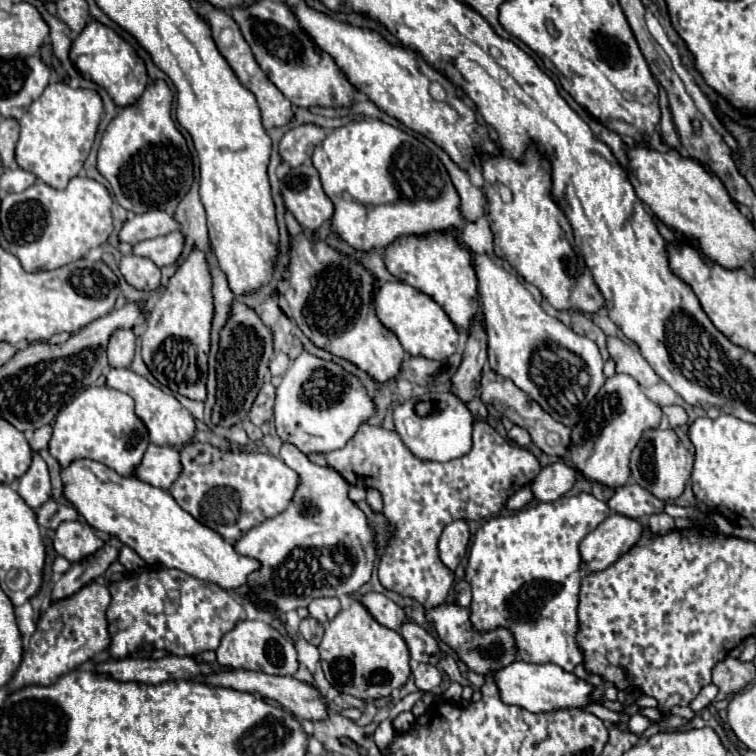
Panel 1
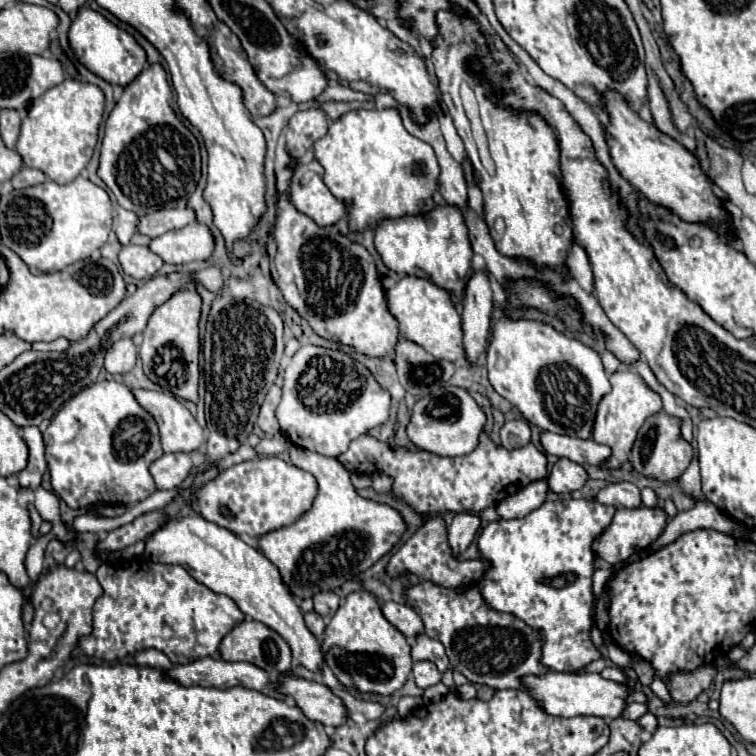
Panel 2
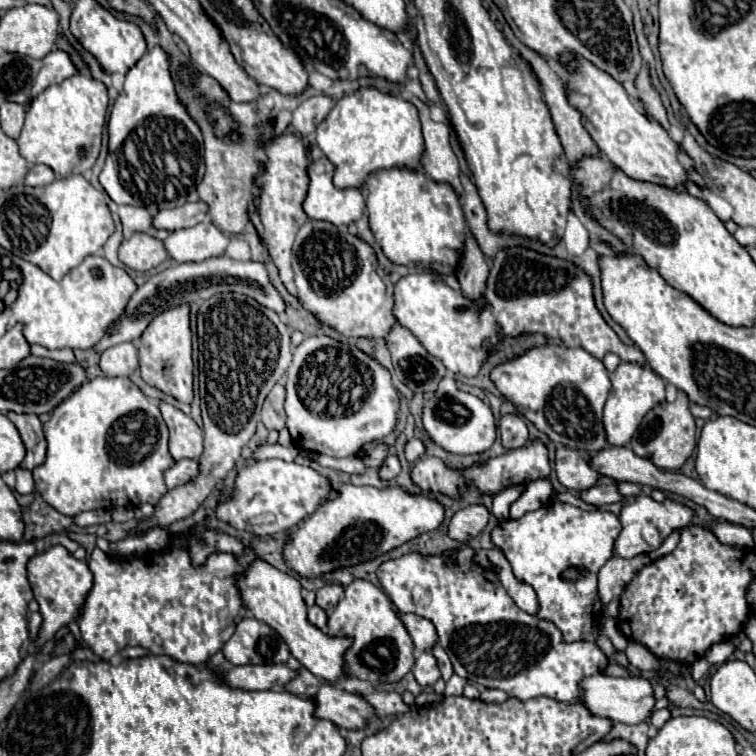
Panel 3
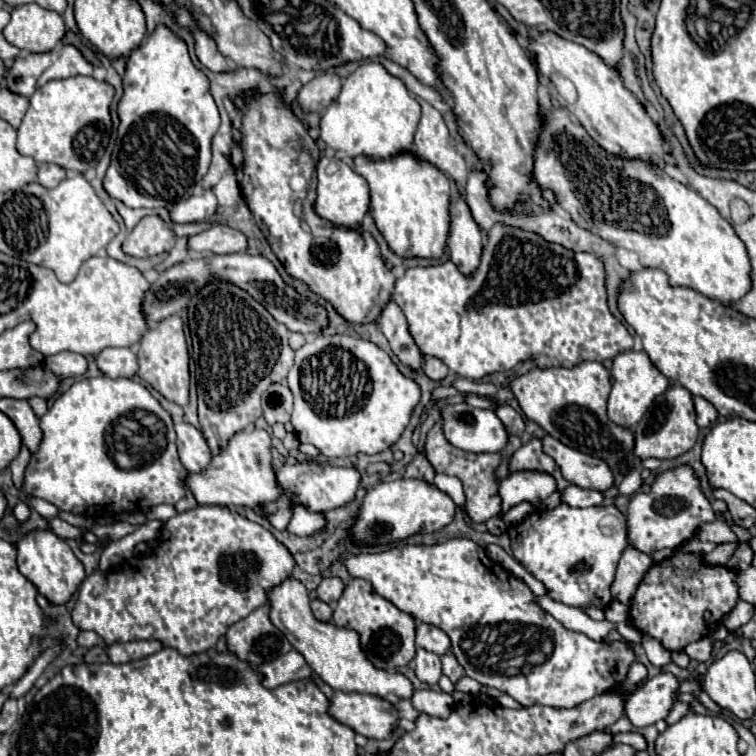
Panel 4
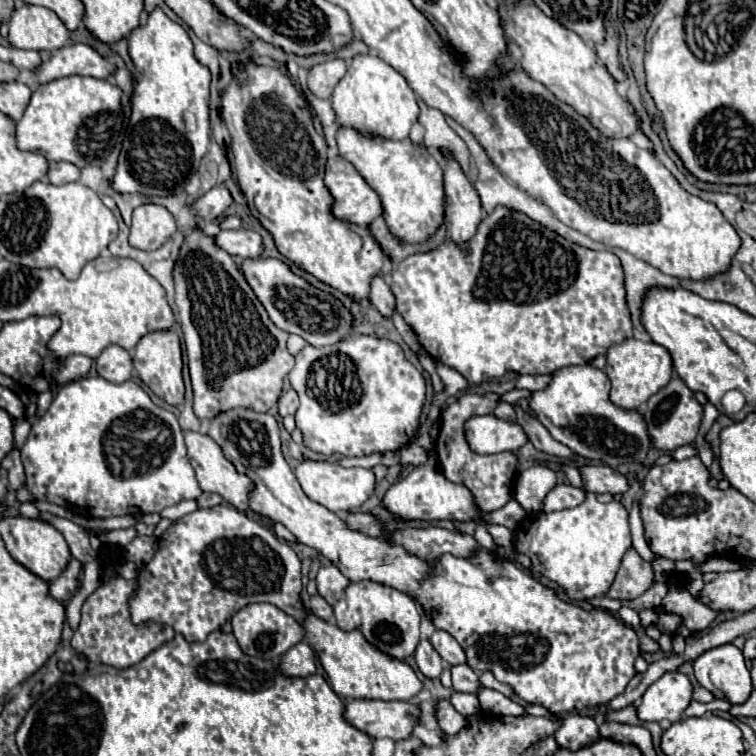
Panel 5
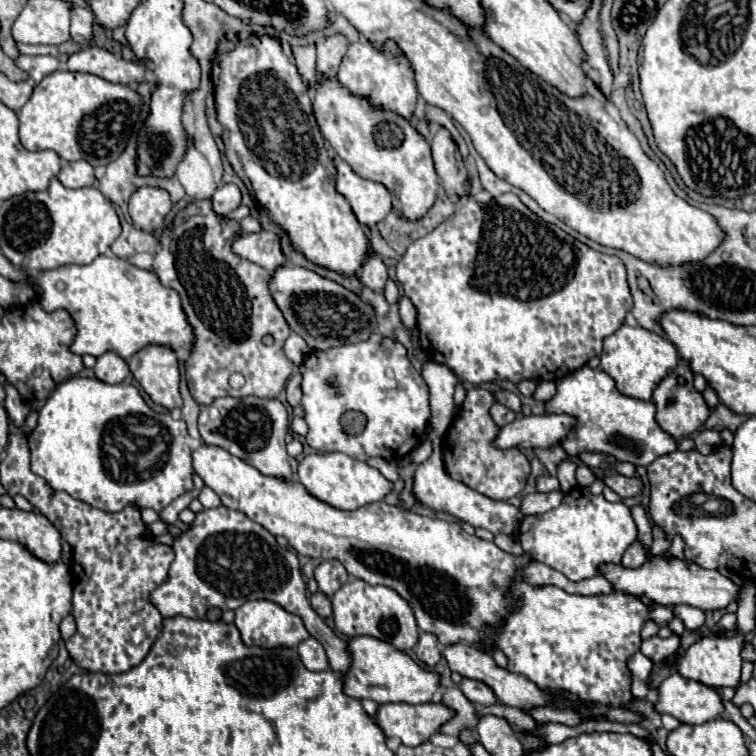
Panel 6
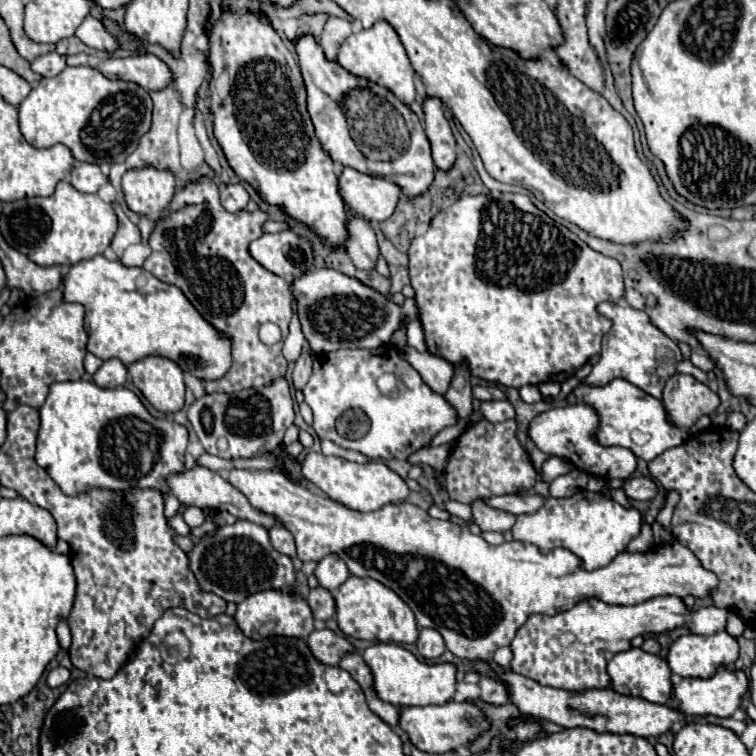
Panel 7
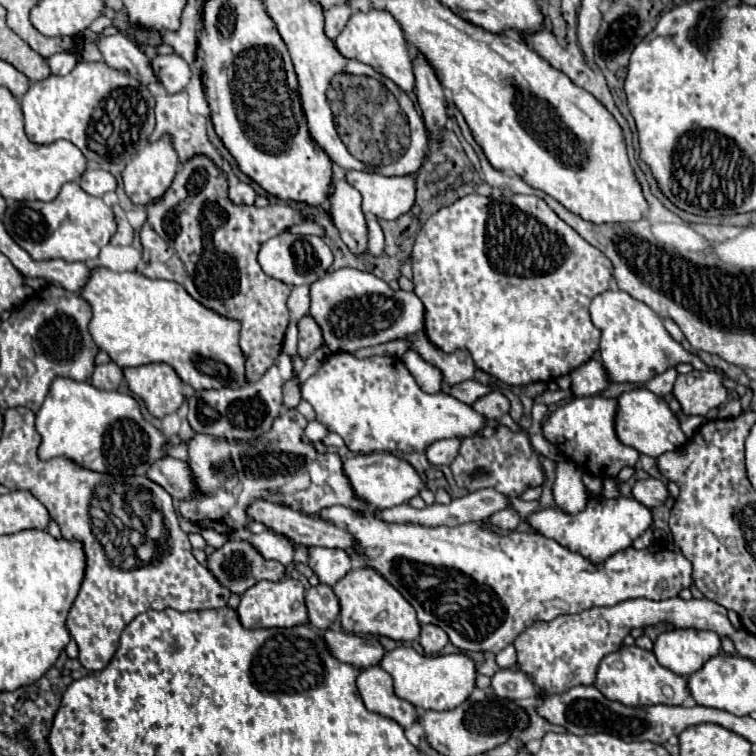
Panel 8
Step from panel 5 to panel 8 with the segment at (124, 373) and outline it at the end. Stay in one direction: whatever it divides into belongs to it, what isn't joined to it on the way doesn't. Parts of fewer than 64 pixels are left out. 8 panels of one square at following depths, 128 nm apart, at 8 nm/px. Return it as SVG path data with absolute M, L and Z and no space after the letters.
M108 362L108 364L96 366L96 370L92 374L92 384L100 390L118 390L122 378L124 378L122 368L114 362Z

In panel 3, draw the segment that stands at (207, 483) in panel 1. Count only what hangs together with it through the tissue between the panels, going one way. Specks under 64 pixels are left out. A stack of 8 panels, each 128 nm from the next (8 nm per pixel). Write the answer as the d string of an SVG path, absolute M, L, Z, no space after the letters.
M262 460L242 468L236 474L232 496L220 500L214 512L218 520L230 524L240 532L274 536L276 532L286 532L296 526L300 520L310 516L318 508L318 504L332 496L334 492L328 478L320 476L314 468L284 460Z

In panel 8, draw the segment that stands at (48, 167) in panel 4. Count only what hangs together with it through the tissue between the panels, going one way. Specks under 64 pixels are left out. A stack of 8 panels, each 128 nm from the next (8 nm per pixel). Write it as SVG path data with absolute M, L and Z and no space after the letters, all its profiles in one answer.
M88 168L80 180L78 180L80 188L86 190L90 196L104 196L110 190L116 190L116 180L110 172L106 170L92 170Z

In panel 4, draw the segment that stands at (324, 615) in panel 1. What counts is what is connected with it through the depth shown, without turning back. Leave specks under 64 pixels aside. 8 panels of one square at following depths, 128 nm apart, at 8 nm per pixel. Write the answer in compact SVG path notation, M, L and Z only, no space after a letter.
M326 576L326 578L318 584L316 592L318 592L318 598L320 598L322 602L326 602L328 606L334 606L334 604L340 600L342 592L344 592L344 582L342 582L340 578Z

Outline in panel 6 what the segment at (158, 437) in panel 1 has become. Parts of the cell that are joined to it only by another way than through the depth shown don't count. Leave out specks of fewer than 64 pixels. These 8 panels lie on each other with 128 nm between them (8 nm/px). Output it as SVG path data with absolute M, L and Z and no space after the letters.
M202 444L192 452L194 472L204 480L208 488L212 488L222 504L230 510L244 512L250 520L264 526L274 536L286 536L292 548L298 554L310 558L324 560L340 560L348 574L362 578L368 584L382 584L396 590L414 610L418 620L418 628L434 634L442 646L466 640L472 646L478 646L482 640L482 626L496 626L498 620L510 610L510 600L506 598L506 590L510 588L510 580L514 576L516 566L524 566L530 556L514 556L500 550L494 542L486 542L474 534L466 534L458 522L446 522L438 518L426 518L402 510L398 506L390 506L386 502L374 502L362 506L352 512L336 510L326 502L310 496L306 488L302 488L296 480L278 480L272 476L262 476L254 466L242 462L220 446Z

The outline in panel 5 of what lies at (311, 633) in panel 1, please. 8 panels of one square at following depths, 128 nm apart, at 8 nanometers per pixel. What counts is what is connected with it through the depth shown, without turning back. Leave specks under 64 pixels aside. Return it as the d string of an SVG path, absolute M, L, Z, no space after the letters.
M316 594L316 596L310 598L310 610L312 610L318 618L322 618L322 620L330 620L330 618L332 618L332 606L330 606L320 594Z

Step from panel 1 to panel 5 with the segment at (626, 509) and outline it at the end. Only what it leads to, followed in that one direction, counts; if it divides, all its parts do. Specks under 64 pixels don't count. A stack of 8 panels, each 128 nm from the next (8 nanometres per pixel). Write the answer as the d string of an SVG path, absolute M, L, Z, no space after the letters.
M556 486L550 496L546 496L546 504L542 506L544 512L554 512L554 510L564 510L564 508L576 508L586 500L584 488L574 488L574 486Z

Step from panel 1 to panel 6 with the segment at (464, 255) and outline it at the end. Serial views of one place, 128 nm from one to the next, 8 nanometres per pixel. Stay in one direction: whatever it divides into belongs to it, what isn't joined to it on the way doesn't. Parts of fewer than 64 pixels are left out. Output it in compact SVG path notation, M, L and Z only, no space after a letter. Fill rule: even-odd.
M338 80L320 82L320 88L316 90L316 96L314 96L314 114L322 130L322 136L330 142L336 154L344 162L348 162L358 176L384 184L388 192L392 194L394 210L398 210L402 218L416 222L424 214L428 214L428 210L436 202L440 184L438 184L438 176L430 156L430 146L410 126L408 120L402 120L400 116L394 116L390 112L382 112L380 108L370 108L368 100L350 96L350 92L346 92L346 88L338 84ZM388 122L394 122L404 132L404 140L396 148L386 148L376 144L378 126Z

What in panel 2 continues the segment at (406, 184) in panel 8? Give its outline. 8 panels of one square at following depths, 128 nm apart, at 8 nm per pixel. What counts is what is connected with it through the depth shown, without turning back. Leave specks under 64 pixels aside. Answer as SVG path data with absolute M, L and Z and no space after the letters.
M316 160L294 168L290 202L318 226L332 226L346 216L346 206L336 200L322 182L322 166Z

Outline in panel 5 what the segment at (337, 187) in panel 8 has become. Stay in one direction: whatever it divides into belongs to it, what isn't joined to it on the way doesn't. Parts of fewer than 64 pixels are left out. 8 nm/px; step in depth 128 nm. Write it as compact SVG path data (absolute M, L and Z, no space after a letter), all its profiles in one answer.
M374 278L372 286L370 286L370 302L372 306L388 320L392 320L394 310L396 310L396 296L392 294L390 286L386 284L384 278Z

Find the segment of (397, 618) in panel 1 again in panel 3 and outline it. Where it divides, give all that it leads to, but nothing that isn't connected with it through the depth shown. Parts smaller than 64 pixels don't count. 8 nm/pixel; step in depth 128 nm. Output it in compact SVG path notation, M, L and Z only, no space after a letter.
M400 614L400 620L404 622L412 642L418 650L430 650L436 644L434 624L430 624L430 620L426 620L422 616L414 616L414 614Z

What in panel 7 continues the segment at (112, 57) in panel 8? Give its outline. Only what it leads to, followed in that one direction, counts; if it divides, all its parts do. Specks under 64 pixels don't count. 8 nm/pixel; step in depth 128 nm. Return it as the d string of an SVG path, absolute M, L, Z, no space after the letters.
M86 16L84 22L78 26L76 38L82 40L86 46L98 48L98 50L116 50L118 48L116 40L106 32L102 22L92 16Z

